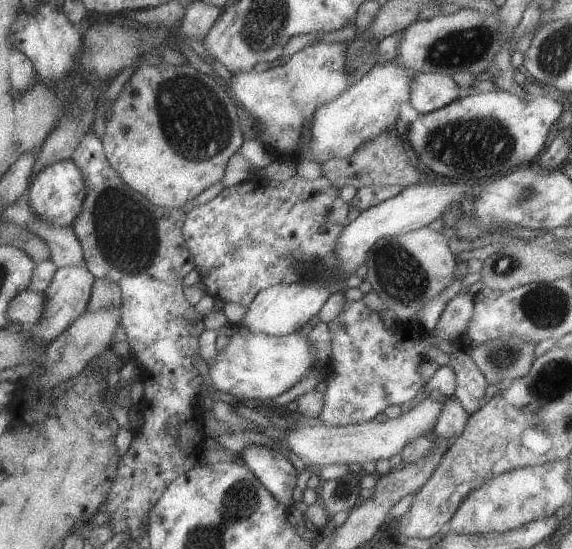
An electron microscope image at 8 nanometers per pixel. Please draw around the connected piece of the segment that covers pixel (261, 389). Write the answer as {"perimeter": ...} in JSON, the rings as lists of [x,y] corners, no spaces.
{"perimeter":[[[247,329],[228,331],[229,340],[221,352],[217,352],[208,369],[216,392],[230,393],[240,399],[274,399],[300,378],[308,374],[315,364],[313,347],[308,336],[296,331],[281,336],[255,334]]]}

